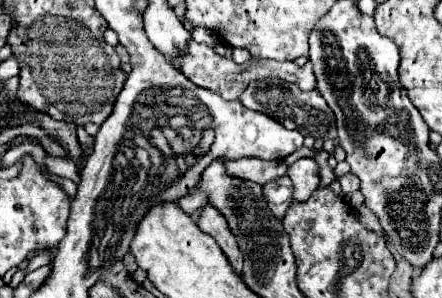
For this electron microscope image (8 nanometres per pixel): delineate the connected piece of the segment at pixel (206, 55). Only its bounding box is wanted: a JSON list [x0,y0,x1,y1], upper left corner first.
[180,40,316,100]

